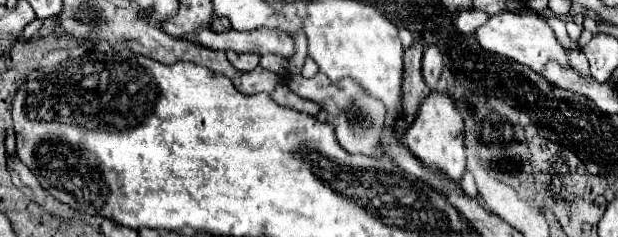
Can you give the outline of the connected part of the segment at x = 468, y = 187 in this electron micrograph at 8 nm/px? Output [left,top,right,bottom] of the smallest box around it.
[461,171,479,197]

